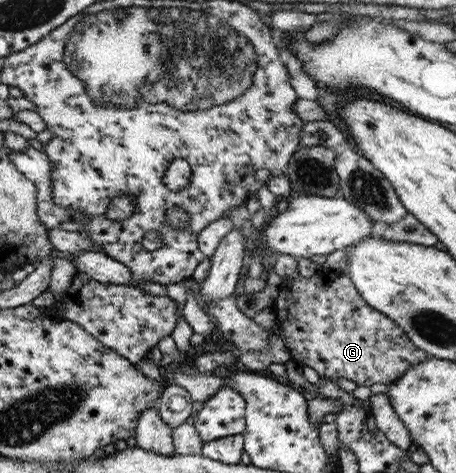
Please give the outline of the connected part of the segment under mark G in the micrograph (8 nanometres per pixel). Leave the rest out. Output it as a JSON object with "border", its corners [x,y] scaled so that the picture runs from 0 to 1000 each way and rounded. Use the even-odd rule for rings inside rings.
{"border":[[[697,564],[686,584],[638,592],[634,611],[614,611],[594,638],[603,685],[616,698],[621,727],[634,742],[636,761],[660,776],[673,774],[704,799],[761,799],[781,816],[855,812],[908,770],[936,761],[941,753],[906,732],[897,712],[855,672],[809,647],[783,619],[757,575],[715,575]]]}

